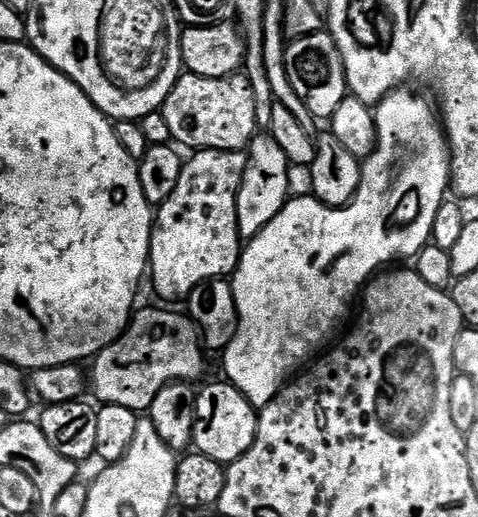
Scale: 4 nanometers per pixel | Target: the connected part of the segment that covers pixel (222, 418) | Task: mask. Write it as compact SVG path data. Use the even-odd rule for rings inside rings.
M229 382L210 384L198 392L198 401L194 411L193 447L208 458L229 466L250 449L258 429L258 412Z

